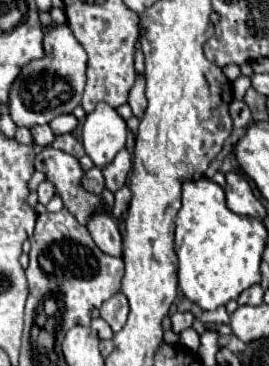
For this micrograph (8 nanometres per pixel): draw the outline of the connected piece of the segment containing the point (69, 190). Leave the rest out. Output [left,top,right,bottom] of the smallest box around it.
[35,147,111,225]

